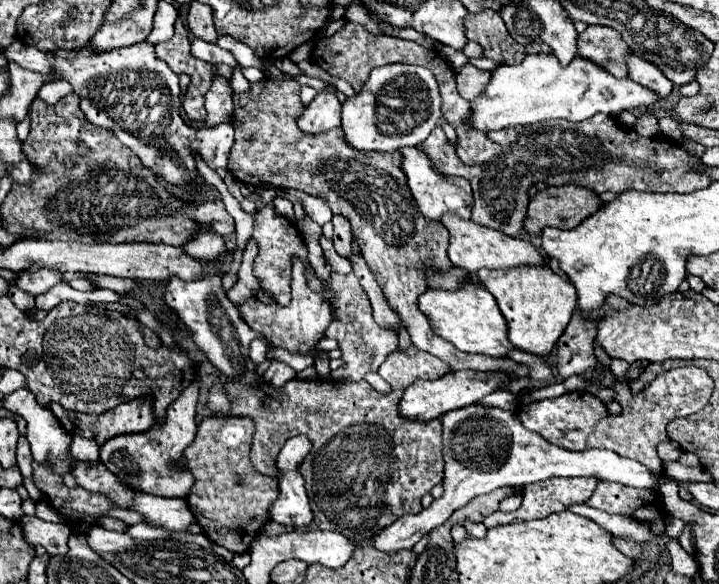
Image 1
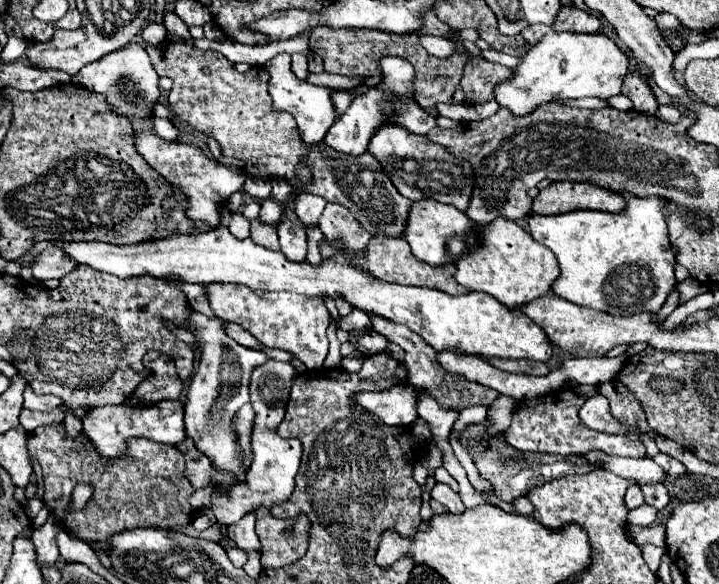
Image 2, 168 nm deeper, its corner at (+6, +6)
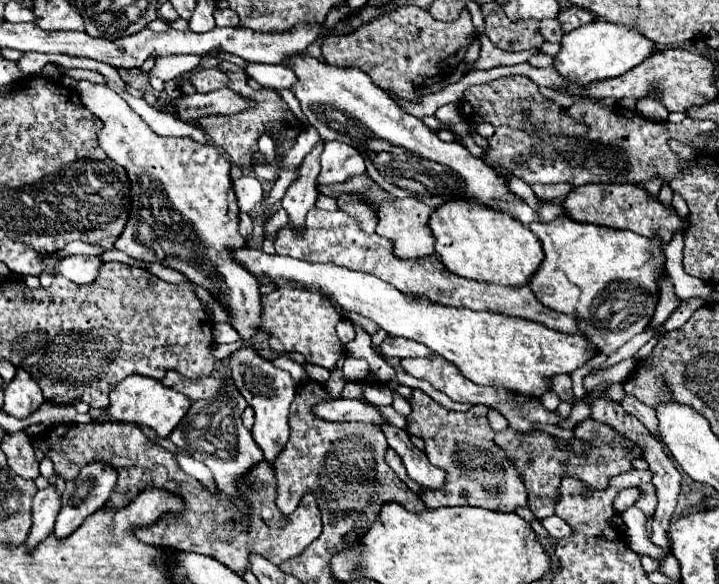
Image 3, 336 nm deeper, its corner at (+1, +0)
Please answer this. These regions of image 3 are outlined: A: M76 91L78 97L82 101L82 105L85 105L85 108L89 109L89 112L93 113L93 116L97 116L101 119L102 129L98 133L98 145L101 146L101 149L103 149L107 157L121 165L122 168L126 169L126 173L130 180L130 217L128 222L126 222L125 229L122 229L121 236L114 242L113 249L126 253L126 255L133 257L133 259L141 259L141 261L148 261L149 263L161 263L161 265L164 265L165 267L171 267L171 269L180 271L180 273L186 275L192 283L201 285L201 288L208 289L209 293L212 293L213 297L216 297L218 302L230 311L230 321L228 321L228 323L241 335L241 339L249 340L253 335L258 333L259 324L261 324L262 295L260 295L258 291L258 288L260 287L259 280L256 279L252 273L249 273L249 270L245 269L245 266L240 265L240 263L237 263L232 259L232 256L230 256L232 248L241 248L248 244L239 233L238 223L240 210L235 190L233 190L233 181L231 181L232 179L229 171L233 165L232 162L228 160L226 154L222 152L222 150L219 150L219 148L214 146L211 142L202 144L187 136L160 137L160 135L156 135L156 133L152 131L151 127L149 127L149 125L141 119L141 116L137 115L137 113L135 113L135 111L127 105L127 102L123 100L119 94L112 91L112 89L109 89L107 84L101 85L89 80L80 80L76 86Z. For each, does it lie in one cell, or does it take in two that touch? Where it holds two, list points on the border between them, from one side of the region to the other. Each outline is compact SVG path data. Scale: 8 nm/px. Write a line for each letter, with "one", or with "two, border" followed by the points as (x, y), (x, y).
A: one

